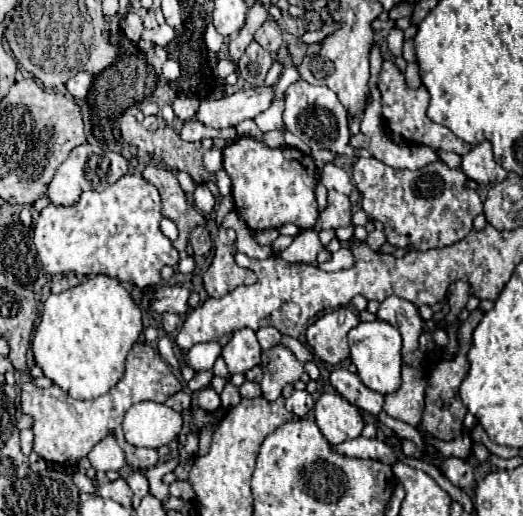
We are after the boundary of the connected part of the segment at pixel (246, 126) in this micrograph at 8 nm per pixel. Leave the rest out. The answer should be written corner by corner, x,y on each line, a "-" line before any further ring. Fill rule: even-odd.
252,119
242,121
242,123
236,127
236,131
238,131
240,137
254,137
254,139
262,139
262,137
264,137
264,133
258,129
258,125
256,125

